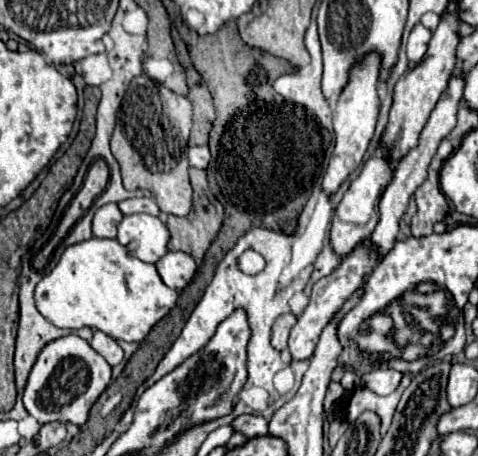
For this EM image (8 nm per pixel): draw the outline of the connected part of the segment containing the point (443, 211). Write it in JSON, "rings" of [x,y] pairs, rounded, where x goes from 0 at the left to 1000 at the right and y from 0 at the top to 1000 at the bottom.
{"rings":[[[925,307],[916,333],[904,346],[904,360],[895,368],[895,390],[891,399],[866,421],[870,447],[874,447],[874,465],[858,487],[862,500],[862,518],[895,518],[904,513],[904,496],[916,482],[929,482],[937,469],[937,439],[929,430],[929,421],[921,417],[921,373],[929,364],[929,355],[937,351],[937,342],[946,338],[946,316],[941,307]]]}

